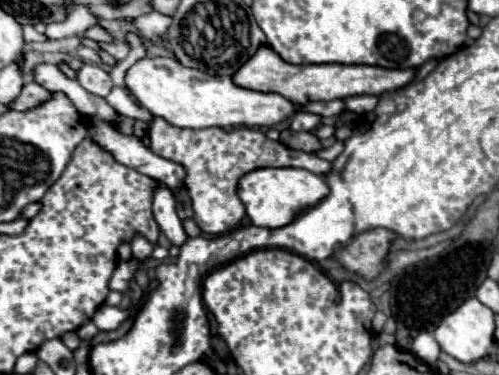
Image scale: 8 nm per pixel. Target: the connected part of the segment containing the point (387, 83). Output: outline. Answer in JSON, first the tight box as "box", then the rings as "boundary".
{"box":[233,46,415,106],"boundary":[[[261,46],[247,64],[239,68],[239,72],[233,76],[235,84],[259,92],[277,92],[283,98],[291,100],[295,106],[305,106],[315,100],[335,100],[335,98],[349,98],[357,94],[383,94],[383,92],[395,92],[403,86],[407,86],[415,78],[415,68],[399,70],[399,68],[371,68],[367,64],[287,64],[273,48]]]}

